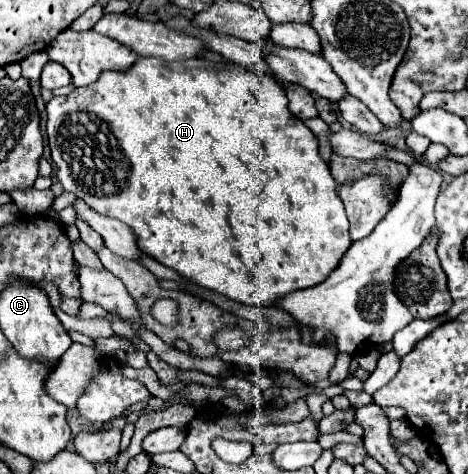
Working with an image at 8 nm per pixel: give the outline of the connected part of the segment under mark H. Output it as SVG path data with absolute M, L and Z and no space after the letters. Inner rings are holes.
M153 56L137 58L135 64L125 72L107 70L89 86L75 88L67 96L53 96L47 102L47 138L49 138L51 158L57 166L57 178L63 190L73 192L89 206L95 206L95 210L99 210L101 214L107 214L127 224L135 234L141 252L177 270L189 282L215 290L231 300L243 304L255 304L255 306L271 306L283 294L311 288L327 278L327 274L339 264L339 258L351 244L345 208L337 194L337 184L329 172L329 164L319 156L315 134L289 112L285 90L275 78L267 74L255 74L243 68L241 64L209 62L205 58L189 58L177 64L167 64ZM85 114L89 116L93 130L83 132L85 136L75 138L73 132L69 132L69 120L71 124L77 124Z

